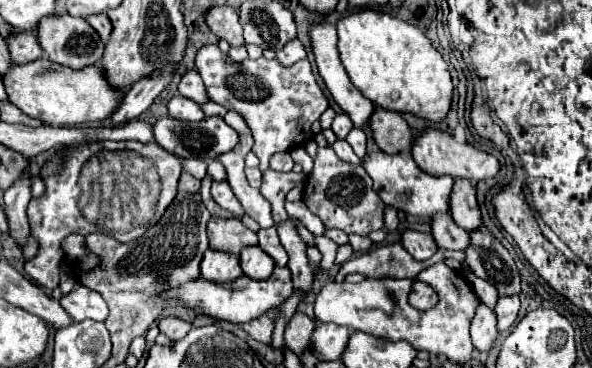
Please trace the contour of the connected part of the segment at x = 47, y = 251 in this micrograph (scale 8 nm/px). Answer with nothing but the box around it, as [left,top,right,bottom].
[25,147,97,289]

